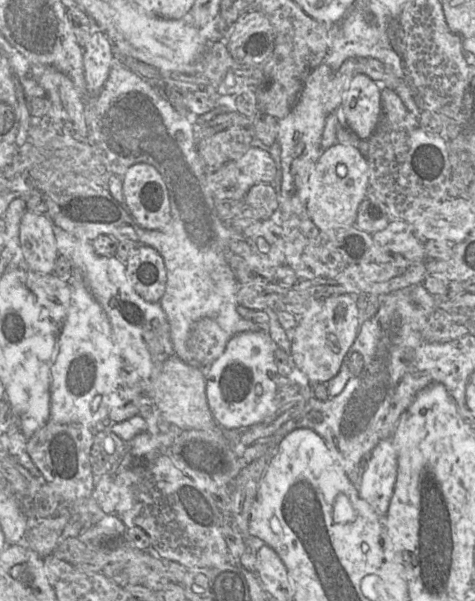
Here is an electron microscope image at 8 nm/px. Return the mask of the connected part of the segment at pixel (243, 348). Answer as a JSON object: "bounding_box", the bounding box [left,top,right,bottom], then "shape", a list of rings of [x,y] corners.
{"bounding_box":[205,330,279,431],"shape":[[[263,330],[238,333],[229,339],[224,352],[205,370],[207,403],[219,428],[225,431],[245,429],[260,424],[273,415],[274,399],[279,390],[275,350],[275,343]]]}

